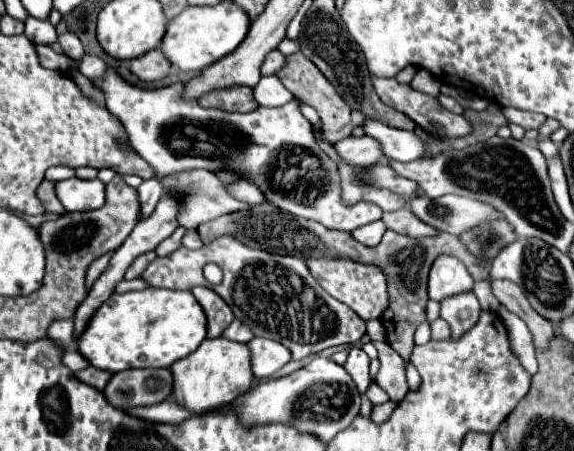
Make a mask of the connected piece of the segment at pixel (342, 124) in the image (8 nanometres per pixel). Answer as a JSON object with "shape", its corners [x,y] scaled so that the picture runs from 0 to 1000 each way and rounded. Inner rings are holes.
{"shape":[[[523,113],[502,126],[502,140],[491,157],[481,162],[488,171],[488,180],[495,184],[495,193],[523,215],[526,224],[533,224],[533,233],[547,237],[561,264],[561,282],[564,282],[564,299],[575,317],[585,317],[599,304],[610,304],[617,282],[624,282],[631,268],[638,268],[641,259],[631,246],[620,246],[613,237],[606,237],[606,228],[599,228],[599,220],[592,220],[592,211],[585,211],[585,193],[578,193],[578,184],[571,184],[571,175],[564,175],[564,162]]]}

